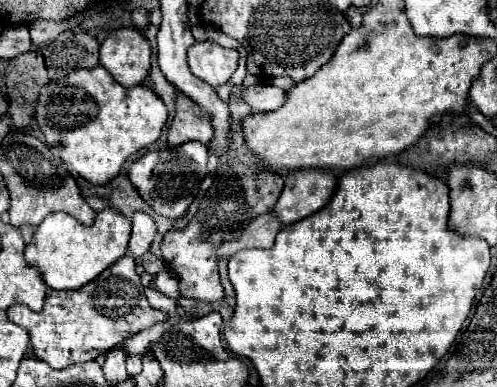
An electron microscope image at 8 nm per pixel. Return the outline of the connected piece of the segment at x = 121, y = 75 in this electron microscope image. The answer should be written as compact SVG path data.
M118 29L114 35L108 35L100 47L100 65L110 71L110 75L122 87L134 87L144 81L150 71L150 43L136 29Z

